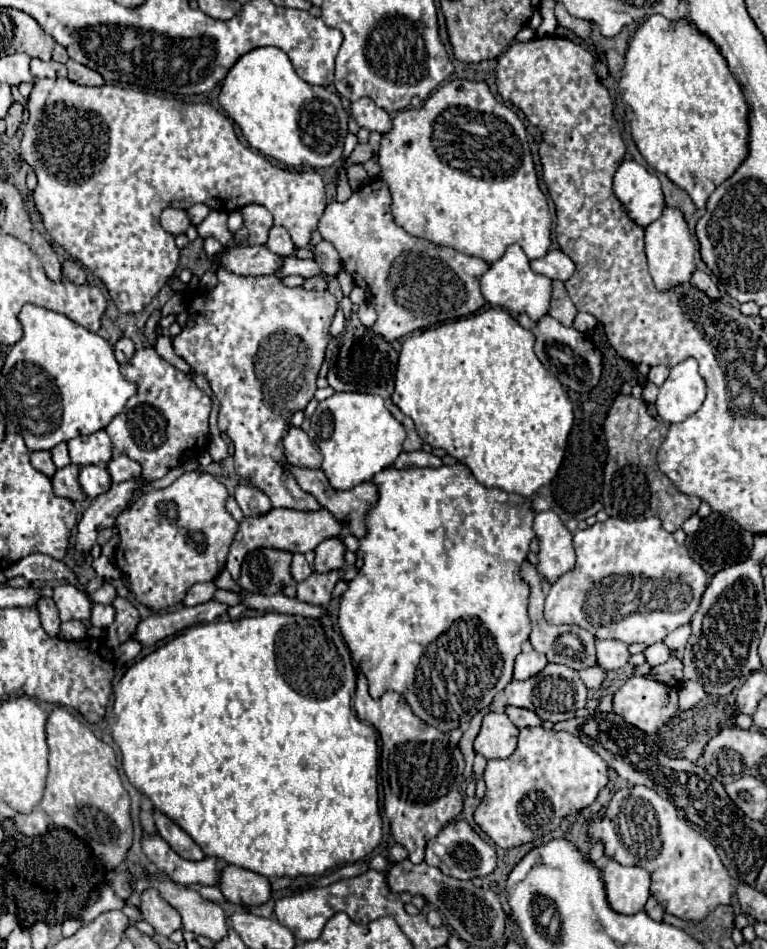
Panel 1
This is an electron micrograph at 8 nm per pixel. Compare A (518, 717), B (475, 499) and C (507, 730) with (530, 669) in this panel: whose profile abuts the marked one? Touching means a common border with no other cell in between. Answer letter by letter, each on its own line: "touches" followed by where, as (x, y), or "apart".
A: apart
B: touches (514, 663)
C: apart

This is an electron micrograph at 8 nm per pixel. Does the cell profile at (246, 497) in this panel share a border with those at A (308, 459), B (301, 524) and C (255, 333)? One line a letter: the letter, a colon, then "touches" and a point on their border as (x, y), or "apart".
A: apart
B: touches (259, 514)
C: touches (260, 489)

